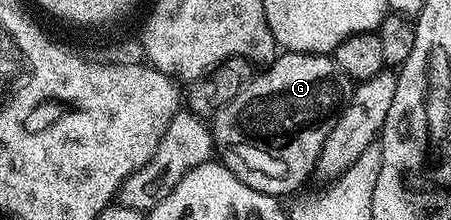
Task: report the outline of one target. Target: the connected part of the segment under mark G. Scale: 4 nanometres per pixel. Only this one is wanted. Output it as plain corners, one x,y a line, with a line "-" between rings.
289,51
279,52
274,58
271,65
265,66
254,78
248,82
240,91
240,95
236,95
236,99
232,99
223,105
212,118
212,136
214,138
214,148
216,150
217,160
228,167
228,171
232,171
232,175
236,175
236,179
240,179
240,183
244,183
248,187
252,187
256,191
266,193
270,197
279,199
285,198
285,193
294,193
306,180
309,179
310,173
315,172
318,156
324,147
324,139
328,135
328,131
332,131
332,127
336,127
336,119
338,114
342,112
342,106
348,100
348,85
341,73
338,71
337,65
334,64
333,56
319,55
317,53
291,53

